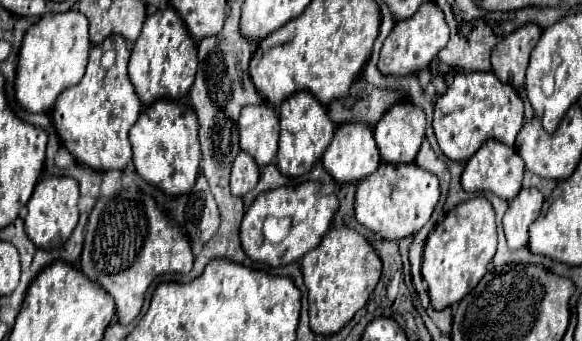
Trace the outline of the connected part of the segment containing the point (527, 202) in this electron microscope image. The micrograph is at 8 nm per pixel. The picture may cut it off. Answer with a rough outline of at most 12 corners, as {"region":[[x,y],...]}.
{"region":[[521,188],[503,216],[511,250],[529,242],[537,220],[543,194]]}

